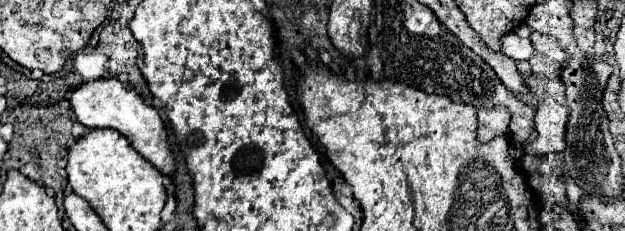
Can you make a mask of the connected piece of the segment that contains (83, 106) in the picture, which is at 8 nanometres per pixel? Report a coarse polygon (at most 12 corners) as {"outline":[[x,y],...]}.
{"outline":[[118,77],[70,93],[78,123],[116,129],[158,171],[174,155],[156,109]]}

